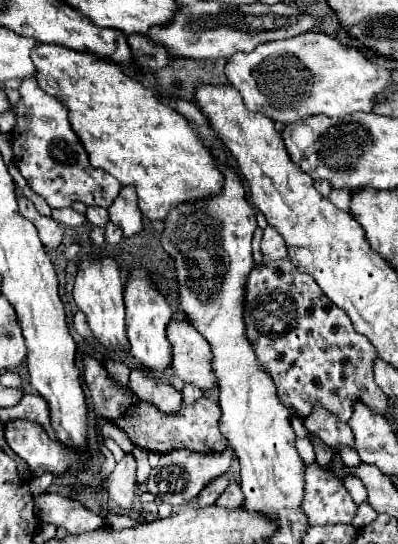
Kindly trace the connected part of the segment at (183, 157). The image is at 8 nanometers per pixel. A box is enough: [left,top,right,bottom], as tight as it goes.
[31,45,223,221]

